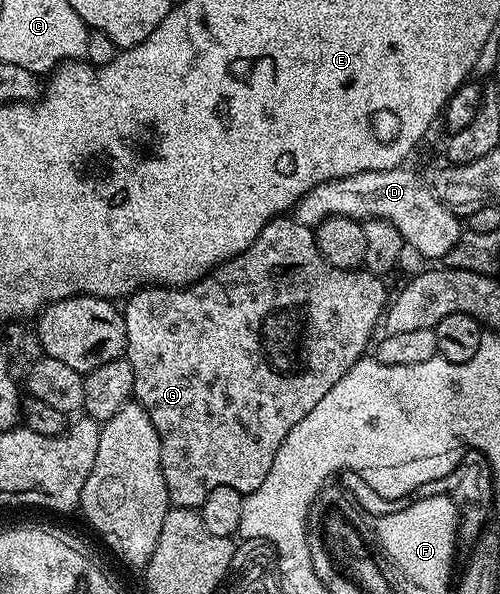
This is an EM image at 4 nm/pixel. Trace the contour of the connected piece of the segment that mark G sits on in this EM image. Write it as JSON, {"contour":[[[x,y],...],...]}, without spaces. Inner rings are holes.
{"contour":[[[277,218],[260,231],[247,250],[212,269],[196,283],[179,288],[145,286],[127,297],[125,304],[128,305],[123,305],[122,311],[126,322],[126,359],[134,370],[134,400],[150,414],[150,422],[154,422],[154,430],[158,430],[162,478],[166,478],[168,498],[175,507],[199,509],[200,504],[206,502],[206,494],[218,486],[234,486],[234,490],[245,494],[262,486],[262,478],[270,474],[274,454],[278,454],[278,446],[282,446],[286,434],[290,434],[292,427],[326,398],[330,386],[334,386],[334,382],[365,355],[364,347],[376,324],[378,328],[381,323],[390,300],[390,292],[384,289],[384,283],[381,277],[367,270],[335,268],[318,250],[313,229],[291,218]]]}

